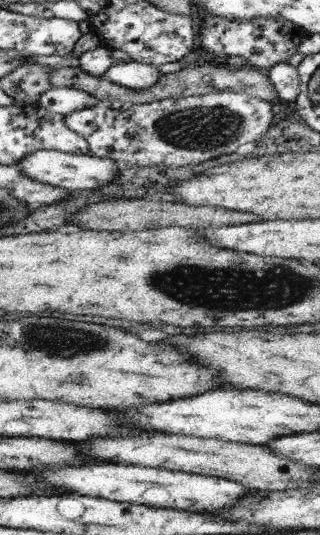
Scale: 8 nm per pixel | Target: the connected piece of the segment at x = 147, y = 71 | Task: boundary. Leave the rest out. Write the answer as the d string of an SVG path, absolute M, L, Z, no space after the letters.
M130 61L124 65L114 65L104 73L103 78L106 81L116 83L126 87L128 91L142 91L148 87L154 87L158 83L162 72L159 71L158 66L152 64L141 64Z

